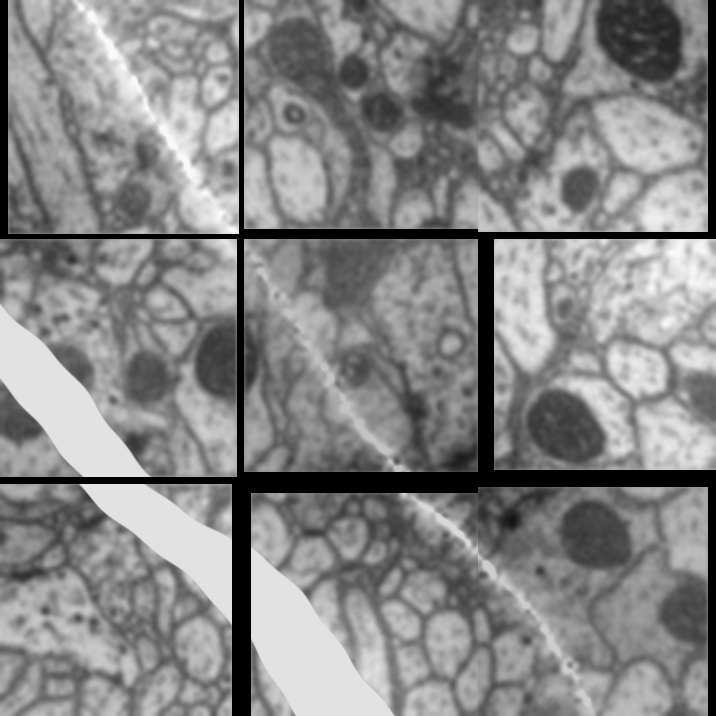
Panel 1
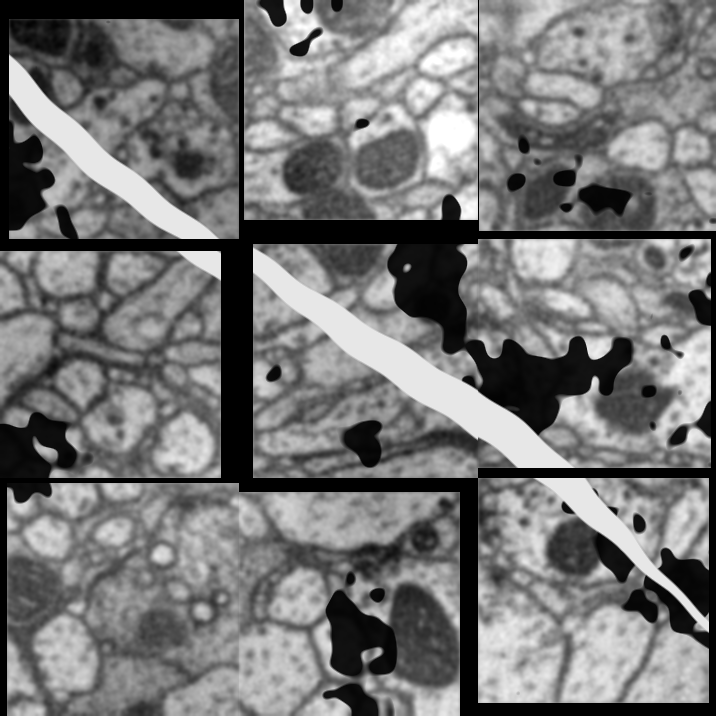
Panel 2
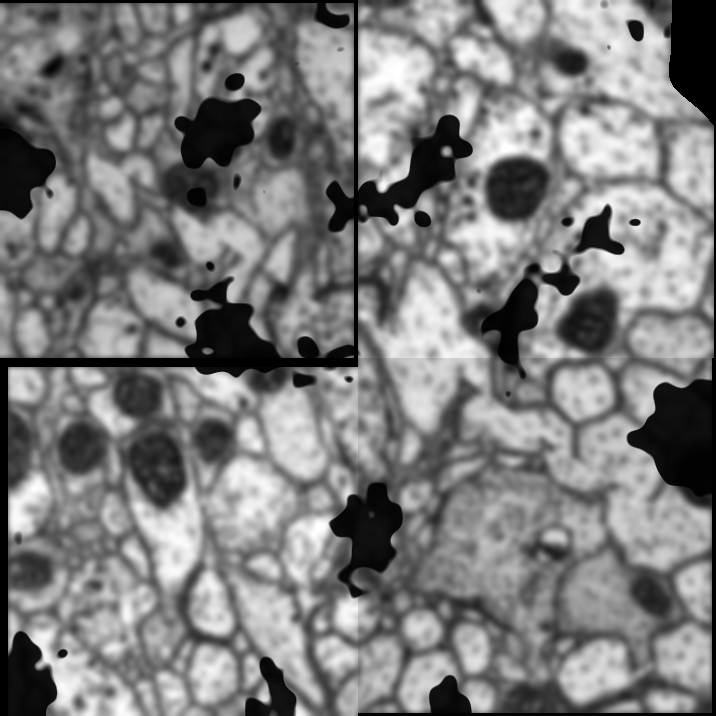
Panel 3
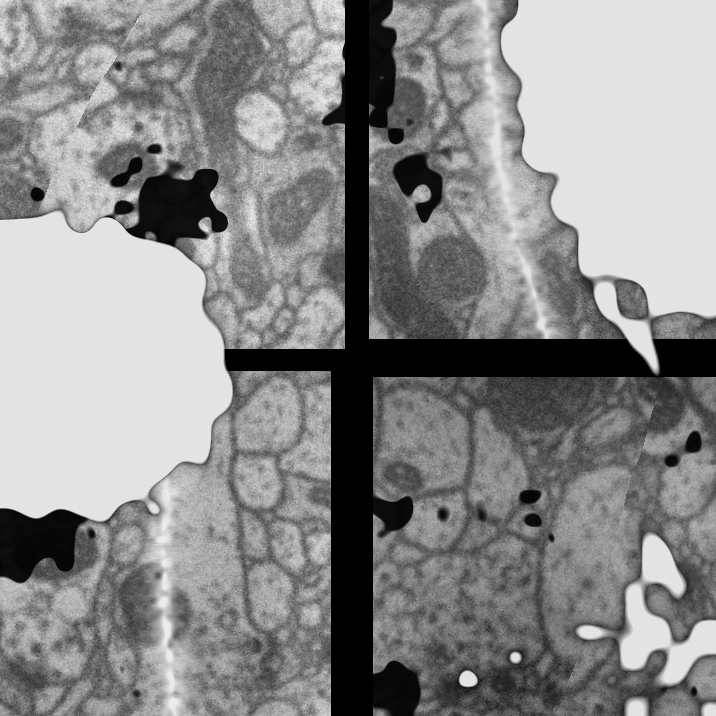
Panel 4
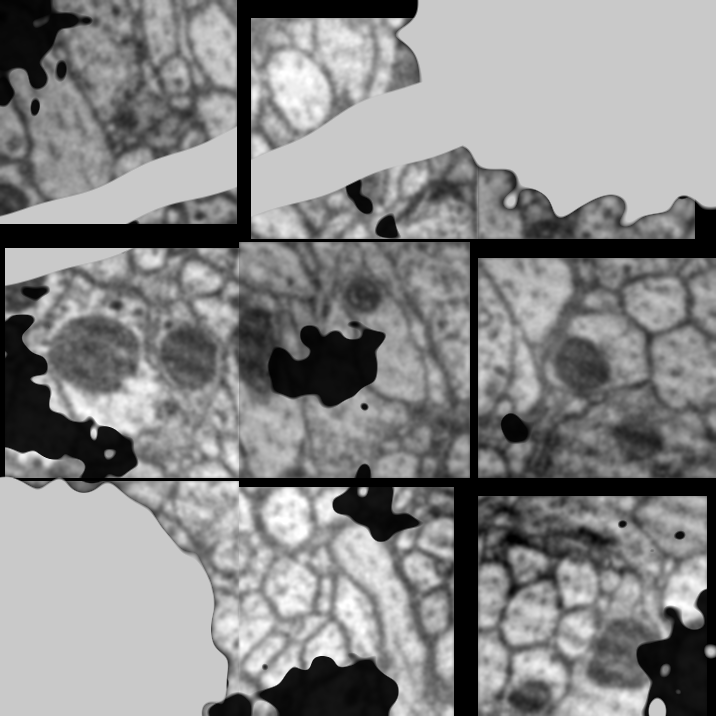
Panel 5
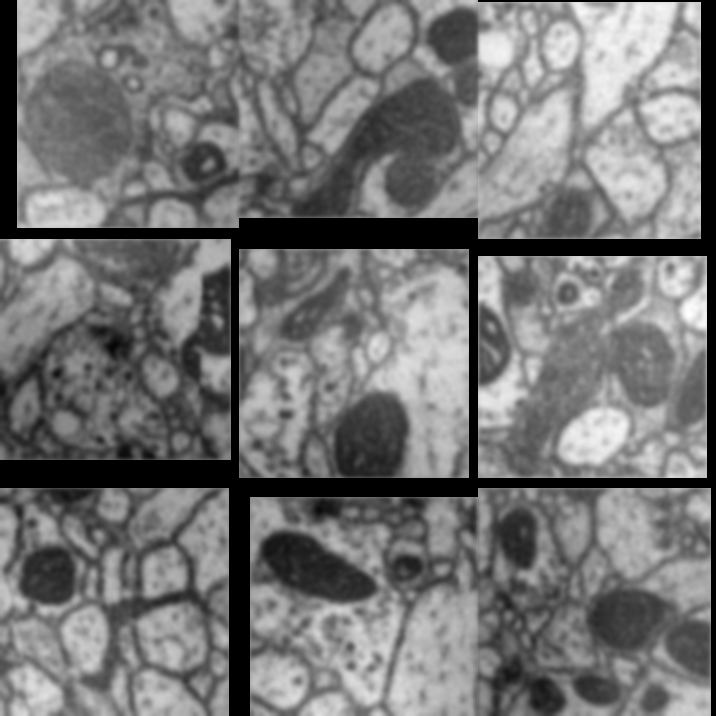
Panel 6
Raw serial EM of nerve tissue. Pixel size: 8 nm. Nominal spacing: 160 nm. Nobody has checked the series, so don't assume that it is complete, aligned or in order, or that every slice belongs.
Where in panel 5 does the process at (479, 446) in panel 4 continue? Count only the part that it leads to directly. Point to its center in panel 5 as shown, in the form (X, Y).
(598, 351)

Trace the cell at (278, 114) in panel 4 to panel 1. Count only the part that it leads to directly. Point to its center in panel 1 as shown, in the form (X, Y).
(297, 171)

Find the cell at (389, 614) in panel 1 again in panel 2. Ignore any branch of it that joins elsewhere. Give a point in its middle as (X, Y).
(82, 380)

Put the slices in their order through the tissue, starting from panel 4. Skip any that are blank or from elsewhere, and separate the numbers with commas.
4, 6, 2, 3, 5, 1

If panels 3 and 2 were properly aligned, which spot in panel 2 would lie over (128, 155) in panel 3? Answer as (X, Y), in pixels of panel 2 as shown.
(661, 134)

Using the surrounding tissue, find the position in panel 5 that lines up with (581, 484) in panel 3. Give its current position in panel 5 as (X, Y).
(700, 414)

